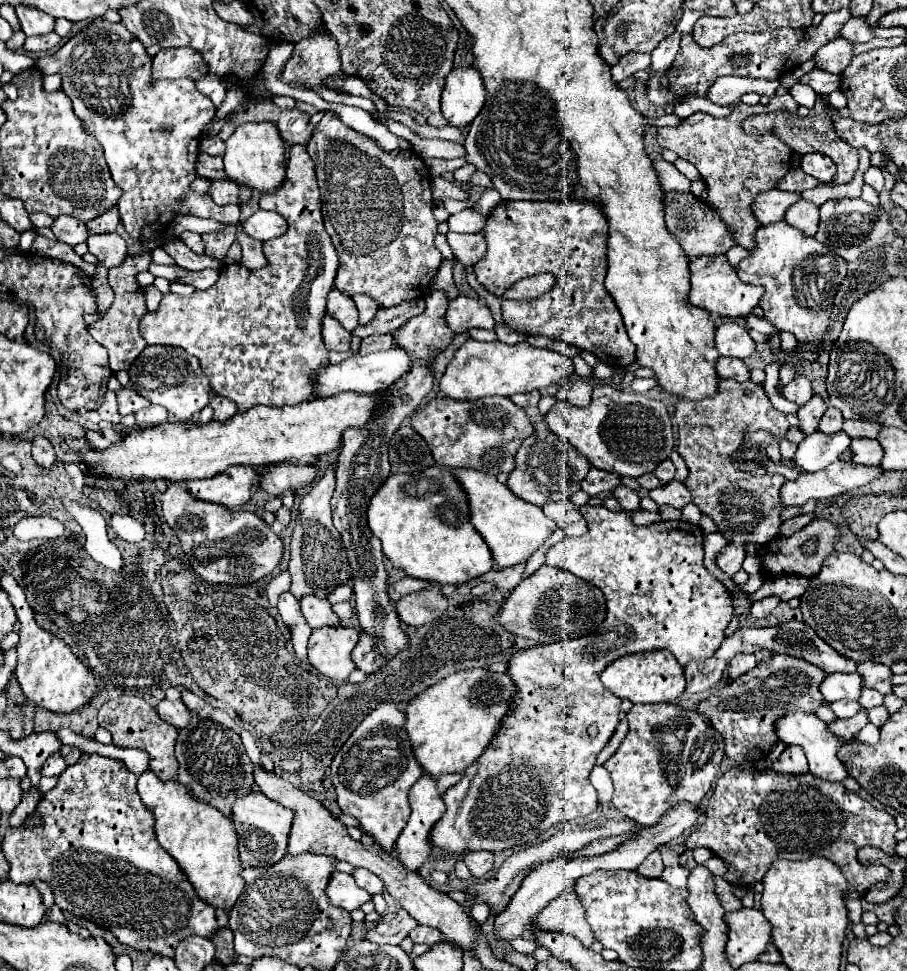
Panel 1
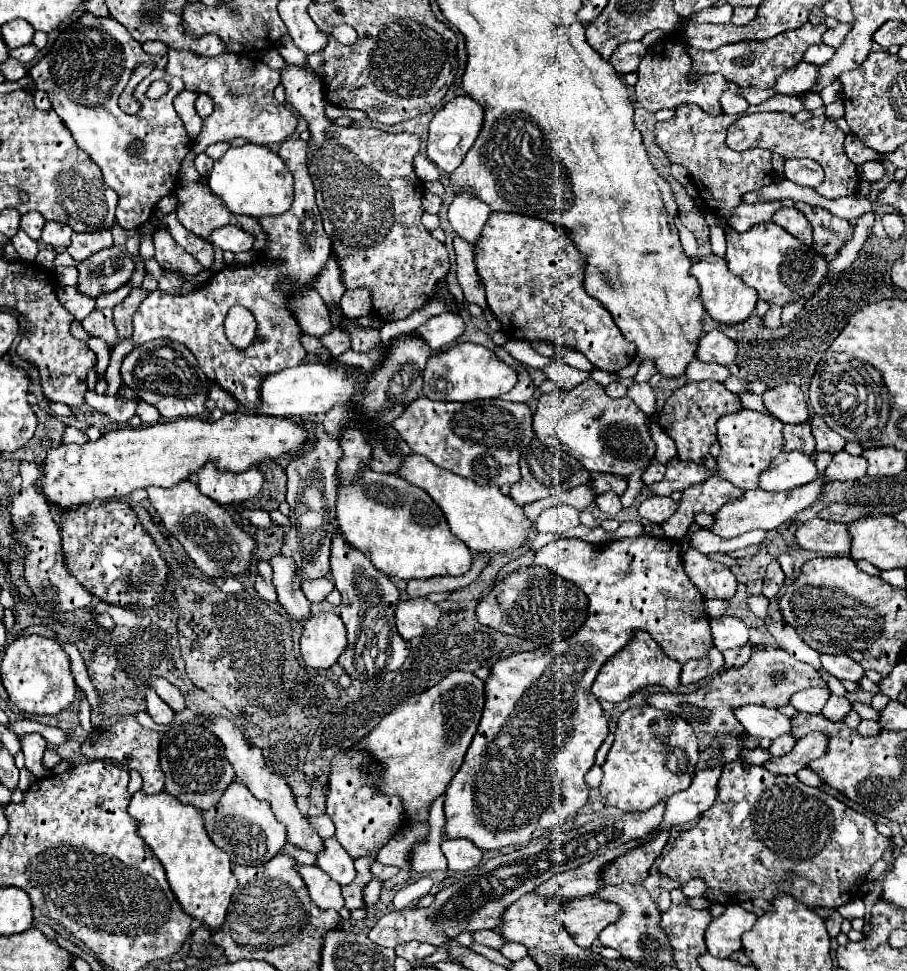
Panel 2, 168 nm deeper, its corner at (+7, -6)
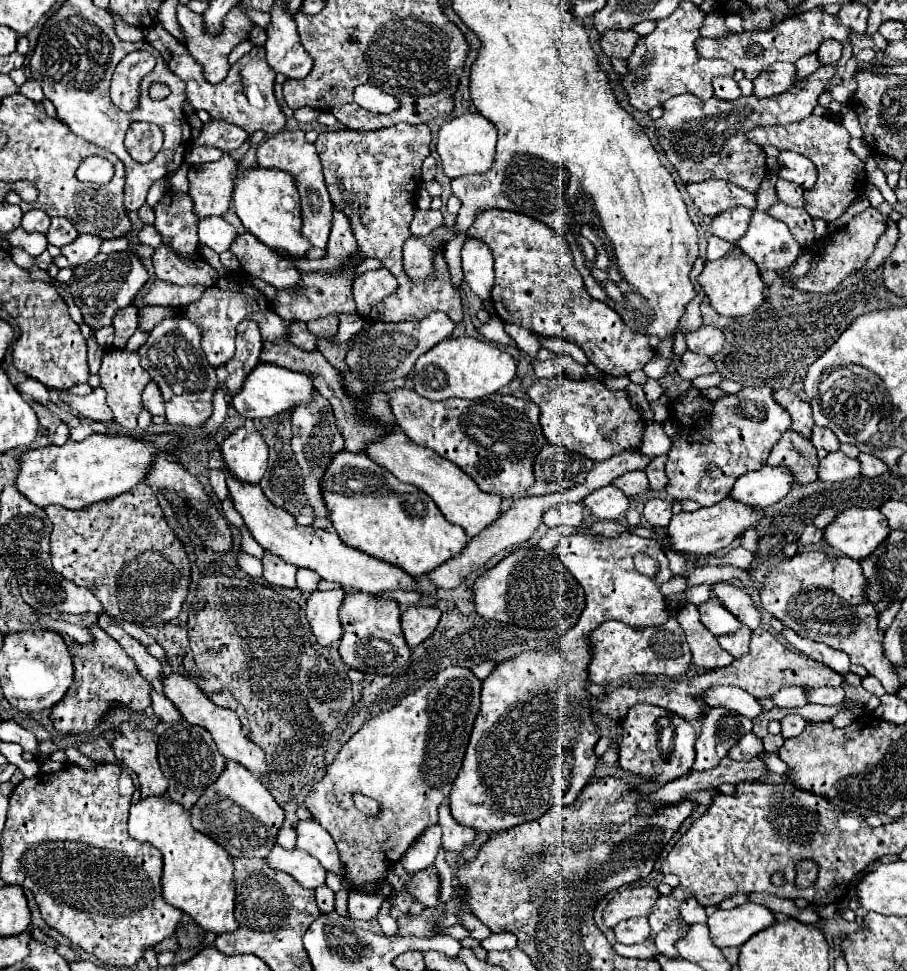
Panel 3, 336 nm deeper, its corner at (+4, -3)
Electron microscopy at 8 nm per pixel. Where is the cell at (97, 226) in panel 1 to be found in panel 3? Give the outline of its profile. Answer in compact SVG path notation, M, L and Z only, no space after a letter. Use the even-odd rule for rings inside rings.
M78 235L76 241L62 247L62 255L70 261L72 267L76 267L80 263L86 263L94 255L98 255L100 245L102 245L102 237L98 235Z

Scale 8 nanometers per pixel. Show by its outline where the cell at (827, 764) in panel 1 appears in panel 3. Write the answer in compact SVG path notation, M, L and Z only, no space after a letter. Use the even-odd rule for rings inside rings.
M712 687L704 693L704 701L708 701L710 707L726 707L748 719L756 719L764 713L764 707L752 695L738 687Z

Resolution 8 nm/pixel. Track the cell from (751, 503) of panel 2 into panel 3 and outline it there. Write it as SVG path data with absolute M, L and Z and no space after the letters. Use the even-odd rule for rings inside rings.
M724 499L720 503L714 503L710 507L700 507L694 513L678 513L672 515L672 521L668 525L668 535L672 539L672 547L676 551L690 551L690 553L700 553L700 555L712 555L718 549L728 547L734 539L742 537L742 533L748 527L756 527L764 519L764 511L758 507L750 507L746 503L740 503L736 499Z

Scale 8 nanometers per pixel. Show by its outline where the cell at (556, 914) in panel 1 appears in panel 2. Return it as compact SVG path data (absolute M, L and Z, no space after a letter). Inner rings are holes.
M583 896L583 898L573 898L559 914L561 922L565 924L567 932L571 938L577 942L581 948L591 948L591 944L597 940L599 932L613 924L615 918L621 916L621 908L613 902L605 902L603 898L593 896Z

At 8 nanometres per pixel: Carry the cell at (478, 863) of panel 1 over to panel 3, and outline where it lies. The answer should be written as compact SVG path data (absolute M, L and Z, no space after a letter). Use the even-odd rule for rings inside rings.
M440 805L440 815L438 815L438 823L442 827L442 847L444 851L454 851L454 853L462 853L466 847L470 847L476 839L476 831L468 829L468 827L460 827L452 815L448 805Z

